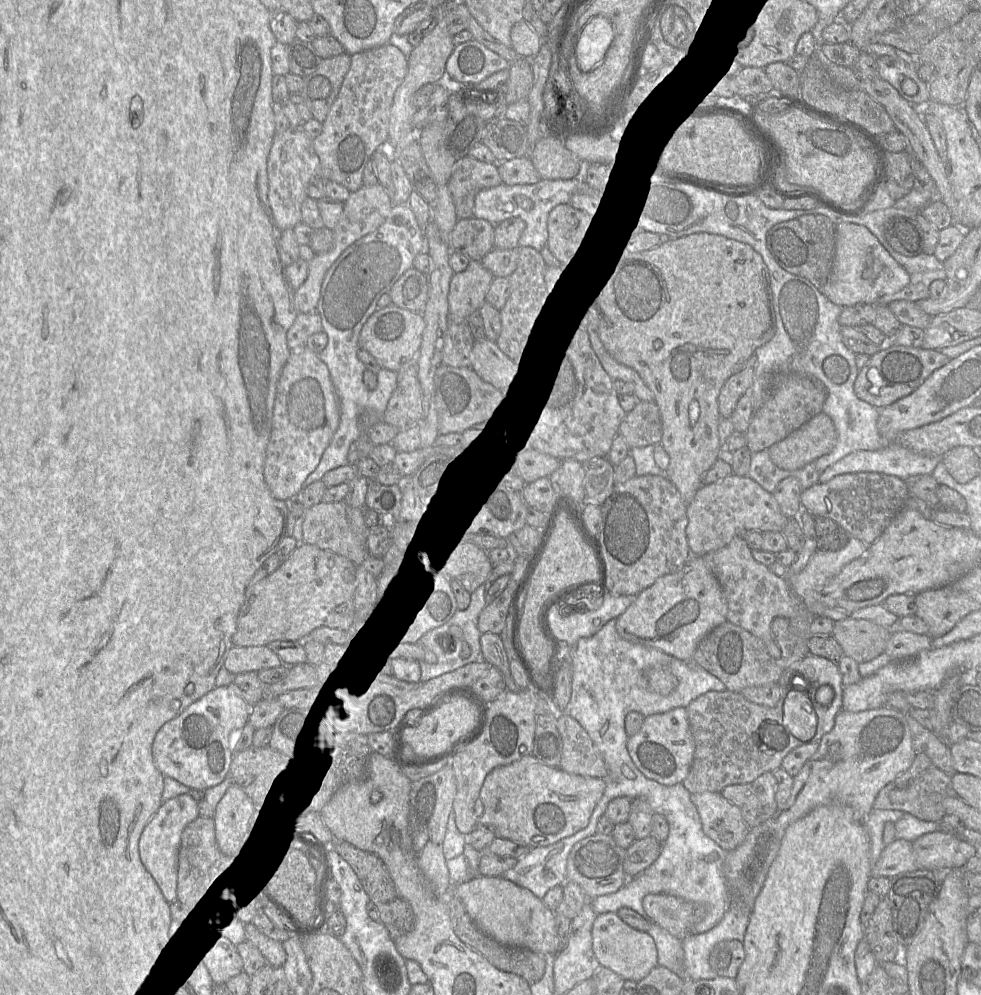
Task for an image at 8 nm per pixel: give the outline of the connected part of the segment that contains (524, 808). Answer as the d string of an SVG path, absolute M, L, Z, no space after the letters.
M531 755L523 756L520 760L498 766L487 774L478 797L484 810L476 826L484 826L493 831L496 837L530 848L548 846L586 828L605 787L604 779L570 774L559 767L544 765Z

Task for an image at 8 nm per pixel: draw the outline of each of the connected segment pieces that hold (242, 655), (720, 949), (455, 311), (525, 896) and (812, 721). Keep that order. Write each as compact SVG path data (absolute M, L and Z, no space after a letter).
M232 646L223 666L232 674L258 672L284 665L268 646Z
M726 940L717 943L709 954L709 965L718 977L736 979L738 970L745 958L743 943L739 940Z
M470 260L465 271L454 273L448 294L449 322L465 322L468 316L486 302L495 277L481 261Z
M476 875L453 885L453 896L462 901L476 926L498 943L529 949L546 957L554 957L557 954L555 912L529 889L502 876Z
M793 686L783 701L783 724L797 739L810 742L817 727L817 716L802 687Z

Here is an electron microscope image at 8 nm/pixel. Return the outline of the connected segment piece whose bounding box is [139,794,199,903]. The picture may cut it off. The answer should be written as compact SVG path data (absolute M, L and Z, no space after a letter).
M181 794L162 802L140 835L141 862L153 877L168 903L177 901L178 852L181 834L185 826L197 817L199 817L197 802L189 794Z

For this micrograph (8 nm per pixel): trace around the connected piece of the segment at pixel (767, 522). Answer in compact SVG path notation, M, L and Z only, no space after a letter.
M733 473L717 482L702 485L697 490L694 498L687 504L687 518L686 536L689 548L693 553L692 556L702 556L718 550L726 546L735 536L739 536L746 531L781 532L789 520L781 512L772 493L764 490L748 476L737 476Z

